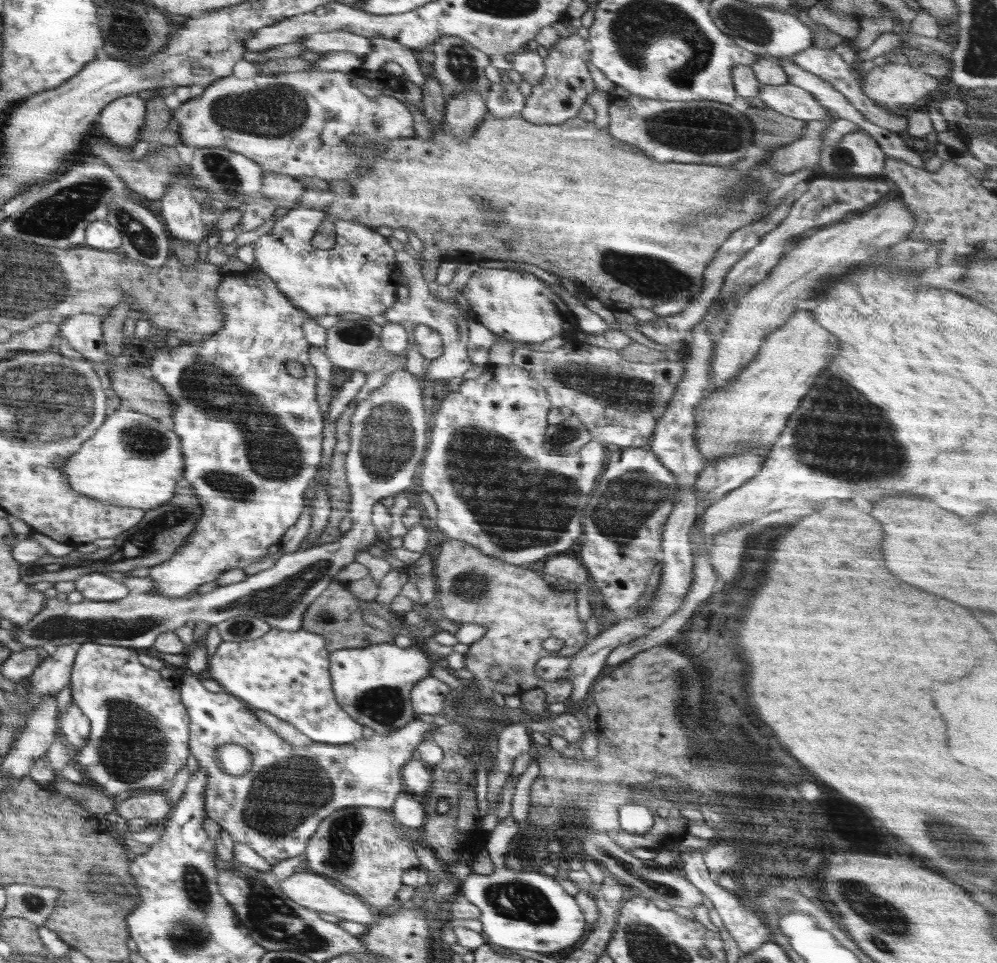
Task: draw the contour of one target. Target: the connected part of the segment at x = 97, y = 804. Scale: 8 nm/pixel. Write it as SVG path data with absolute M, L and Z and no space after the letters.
M58 776L50 783L56 791L77 800L77 804L84 805L95 816L102 818L106 814L115 812L117 800L104 796L100 790L91 789Z

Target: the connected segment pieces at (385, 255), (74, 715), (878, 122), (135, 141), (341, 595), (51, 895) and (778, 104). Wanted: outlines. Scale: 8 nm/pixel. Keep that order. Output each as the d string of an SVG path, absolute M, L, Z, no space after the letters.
M324 208L290 209L280 220L276 221L270 232L252 242L255 263L263 273L273 279L280 291L287 294L292 304L306 312L305 319L314 321L315 318L321 316L340 317L347 312L355 312L370 318L382 315L395 303L396 289L401 278L401 269L394 258L395 250L375 228L360 224L360 222L342 219L334 222L336 241L333 248L325 250L314 248L311 245L312 238L318 226L324 222L324 218L326 218Z
M71 702L70 706L60 714L57 725L62 732L62 736L66 738L65 743L70 748L82 748L88 742L92 724L74 702Z
M815 46L810 48L806 48L806 50L802 50L802 52L798 52L798 54L794 54L794 56L790 56L788 59L790 61L796 63L799 67L802 67L804 70L815 74L822 78L822 80L826 80L829 82L846 97L846 100L866 118L866 120L870 120L871 124L875 126L884 128L893 133L905 132L907 131L909 124L907 119L902 116L892 115L885 111L882 107L879 107L877 104L874 104L868 96L864 95L861 86L859 85L859 81L861 80L858 75L852 74L850 66L844 62L842 57L838 55L832 48L821 49Z
M137 93L113 100L101 112L96 133L120 147L140 146L141 128L148 114L148 102Z
M334 579L330 581L326 590L318 595L314 603L306 609L304 616L302 616L300 628L324 637L329 652L338 649L366 648L374 644L394 642L394 634L382 631L364 621L364 612L360 607L359 600L349 591L346 583Z
M15 883L3 889L6 894L6 906L2 918L23 918L38 926L45 926L60 896L60 889L56 887L32 884Z
M790 81L782 86L760 84L758 94L767 108L780 114L808 121L826 121L832 119L832 113L816 100L807 90L794 86Z

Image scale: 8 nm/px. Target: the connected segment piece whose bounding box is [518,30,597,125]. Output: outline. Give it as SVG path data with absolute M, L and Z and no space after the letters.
M572 30L570 36L556 40L543 60L546 73L542 76L542 82L532 87L530 96L525 100L525 107L518 115L525 122L538 125L563 124L578 116L587 96L597 90L588 68L589 54L588 42L576 30Z

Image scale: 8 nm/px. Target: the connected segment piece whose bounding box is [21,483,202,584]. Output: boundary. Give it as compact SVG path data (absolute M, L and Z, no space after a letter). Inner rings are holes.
M183 483L177 486L174 496L166 503L145 511L145 518L142 518L136 526L130 527L130 530L124 532L122 535L118 535L114 545L98 549L94 553L80 554L80 550L72 550L70 554L64 556L56 556L46 554L42 558L34 562L27 562L21 564L21 576L26 584L36 584L36 582L64 582L66 580L74 581L85 574L100 573L106 574L106 572L121 572L128 573L129 571L137 570L142 567L156 566L156 564L162 564L172 558L173 554L176 554L182 546L188 544L188 538L190 534L194 532L196 528L196 522L202 518L202 505L200 505L200 499L196 497L194 493L194 487L188 483Z

